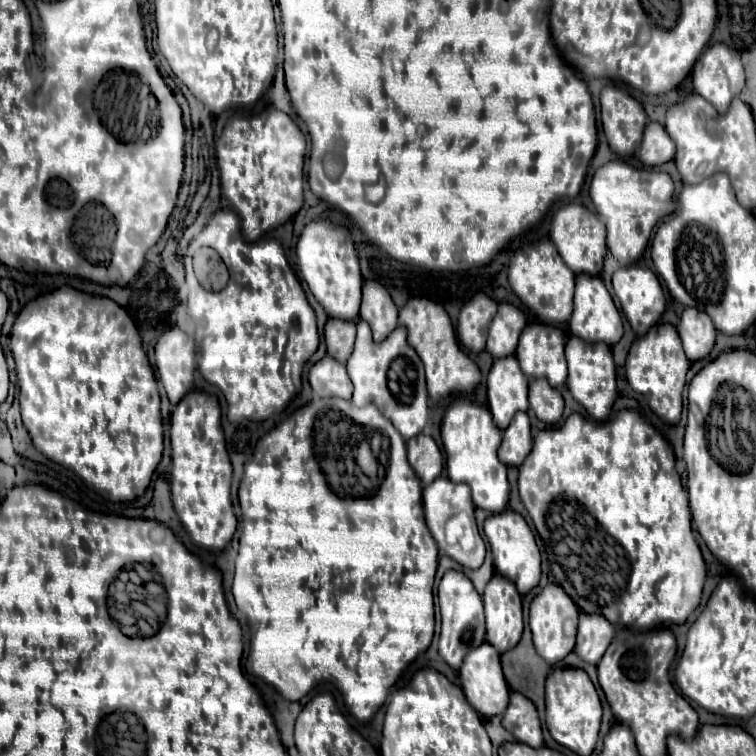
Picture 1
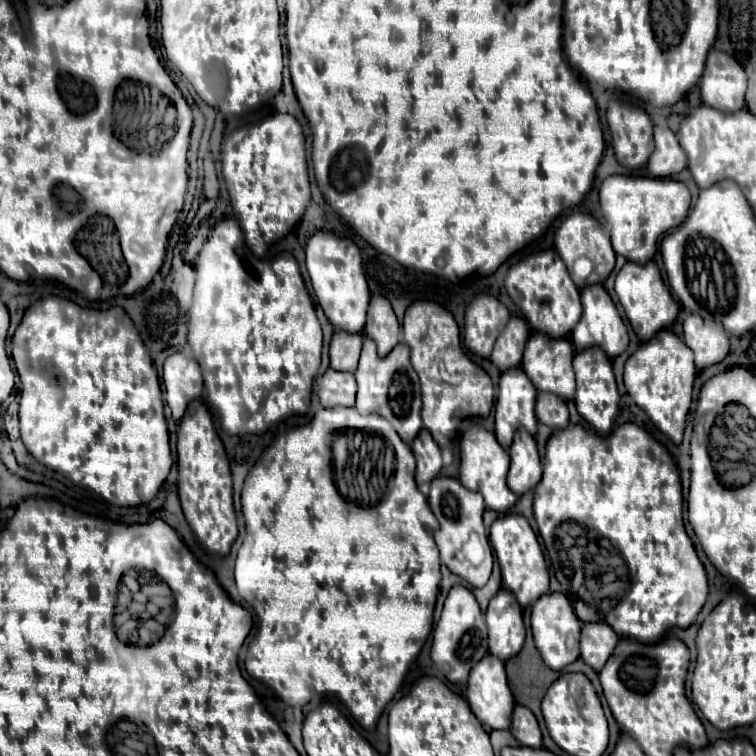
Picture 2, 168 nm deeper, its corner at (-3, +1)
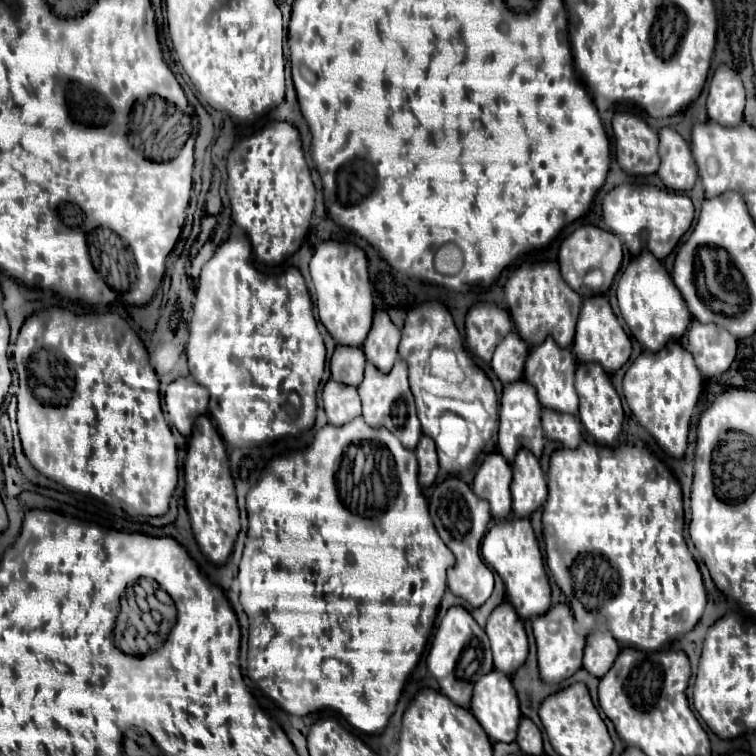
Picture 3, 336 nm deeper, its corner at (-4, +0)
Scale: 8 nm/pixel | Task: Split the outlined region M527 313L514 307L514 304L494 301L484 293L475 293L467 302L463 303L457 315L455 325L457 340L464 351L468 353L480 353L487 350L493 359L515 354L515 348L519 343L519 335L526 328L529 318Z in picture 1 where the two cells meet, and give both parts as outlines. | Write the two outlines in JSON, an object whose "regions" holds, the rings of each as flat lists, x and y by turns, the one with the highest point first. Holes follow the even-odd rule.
{"regions":[[[475,293,463,303,455,325,457,340,464,351,480,353,487,343,487,327,497,313,499,302,484,293]],[[499,302,497,313,487,327,487,343,485,350,493,359,515,354,519,343,519,335,526,328,529,318,527,313,514,307,514,304]]]}

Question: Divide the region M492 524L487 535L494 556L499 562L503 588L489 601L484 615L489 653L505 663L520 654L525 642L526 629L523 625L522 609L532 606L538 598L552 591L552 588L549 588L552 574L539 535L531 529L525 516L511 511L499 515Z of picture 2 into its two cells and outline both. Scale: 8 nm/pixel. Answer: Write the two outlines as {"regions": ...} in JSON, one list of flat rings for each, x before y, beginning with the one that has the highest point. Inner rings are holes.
{"regions":[[[513,511,499,515,492,524,487,535,494,556,499,562,503,589,514,594,520,608,532,606,538,598,552,591,552,588,549,588,552,574,539,535,531,529,525,516]],[[499,590,484,613,488,630,489,653,503,663,520,654,526,629,522,608,509,590]]]}

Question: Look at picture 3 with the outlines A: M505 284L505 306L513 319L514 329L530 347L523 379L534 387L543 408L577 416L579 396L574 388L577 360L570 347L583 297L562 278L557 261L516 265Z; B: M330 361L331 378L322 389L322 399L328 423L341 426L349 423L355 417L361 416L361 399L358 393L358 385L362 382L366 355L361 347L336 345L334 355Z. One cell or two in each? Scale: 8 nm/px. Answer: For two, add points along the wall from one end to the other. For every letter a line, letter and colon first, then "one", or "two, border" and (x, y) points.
A: two, border (530, 347), (547, 337), (551, 337), (562, 347), (569, 347)
B: two, border (330, 378), (344, 383), (357, 388)

